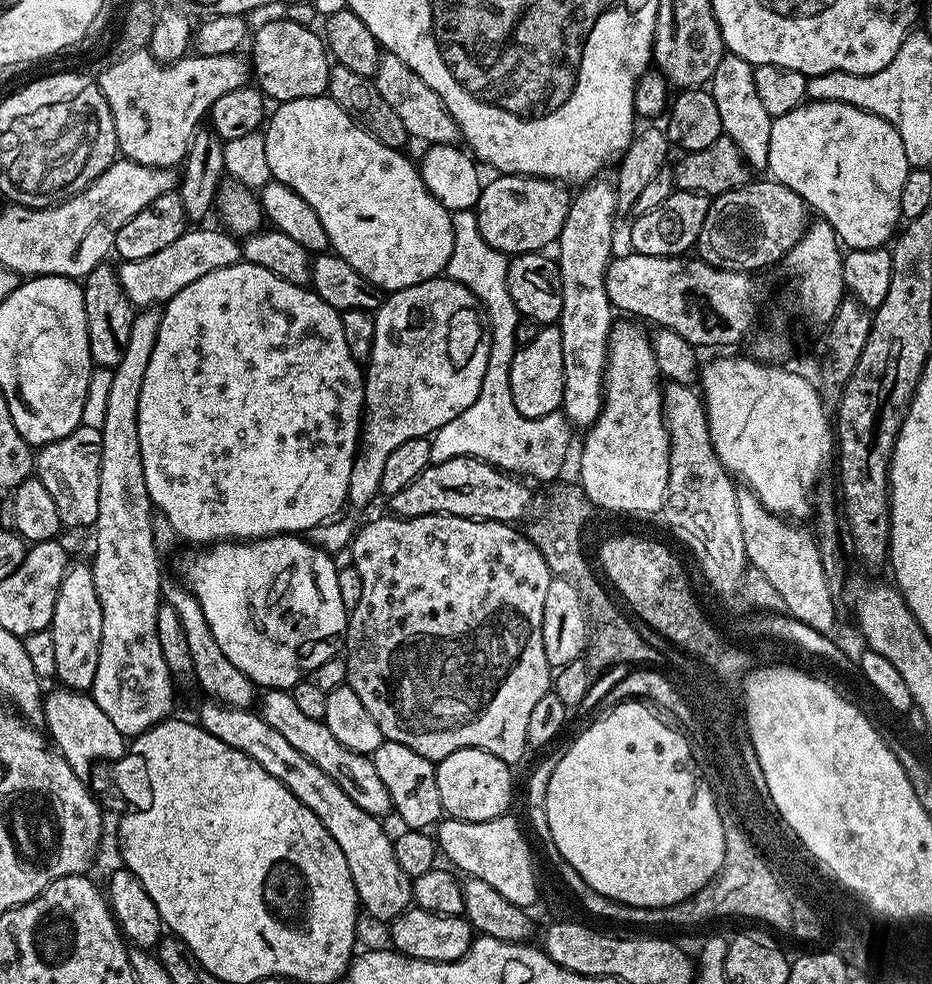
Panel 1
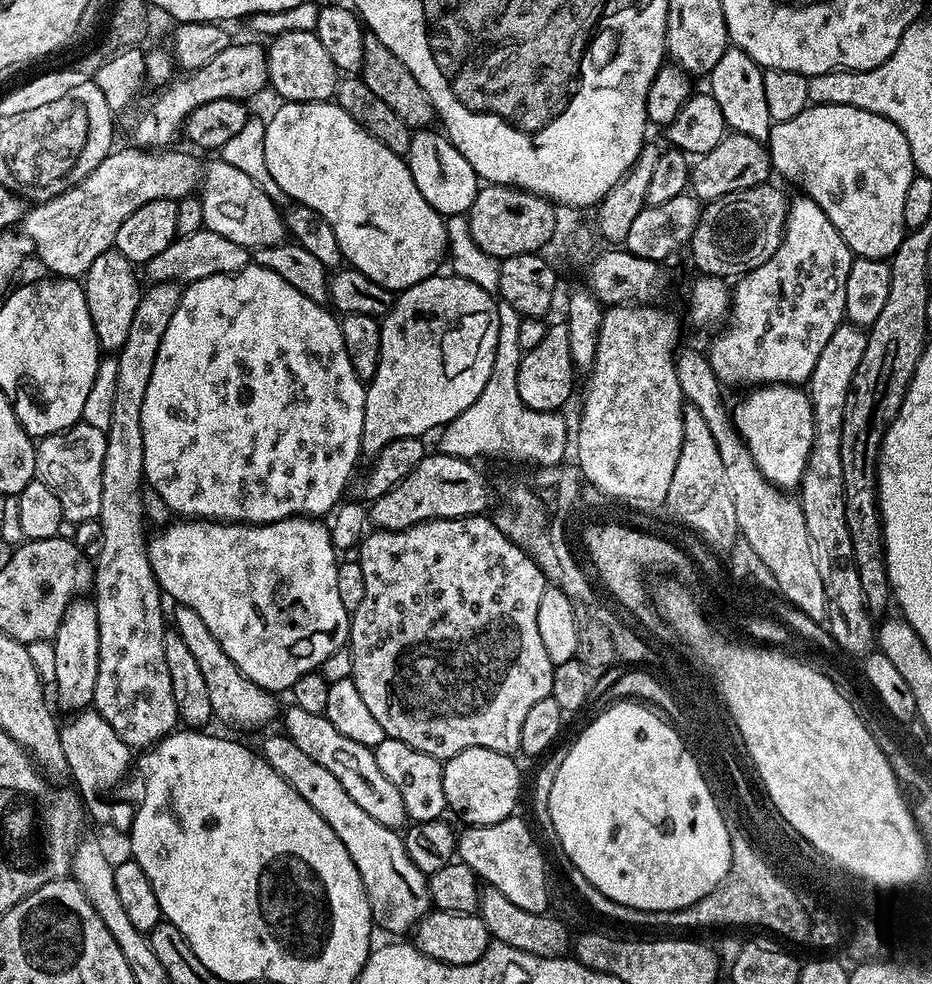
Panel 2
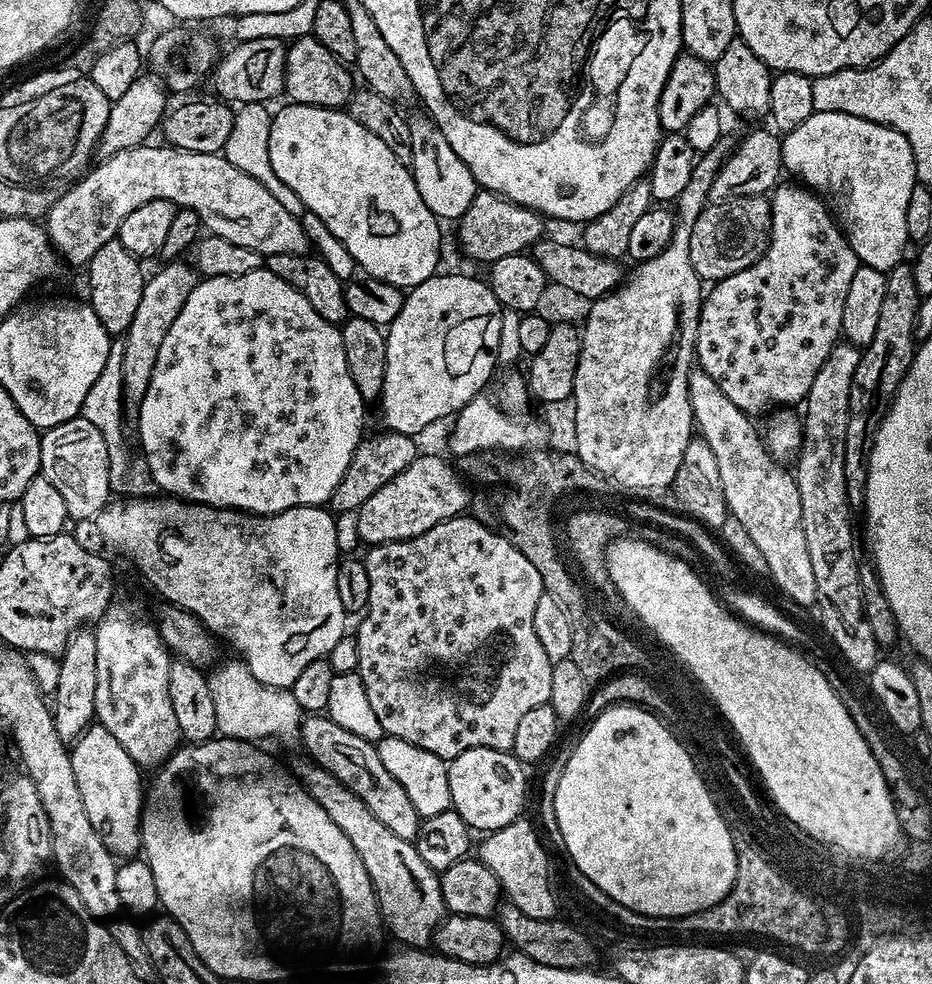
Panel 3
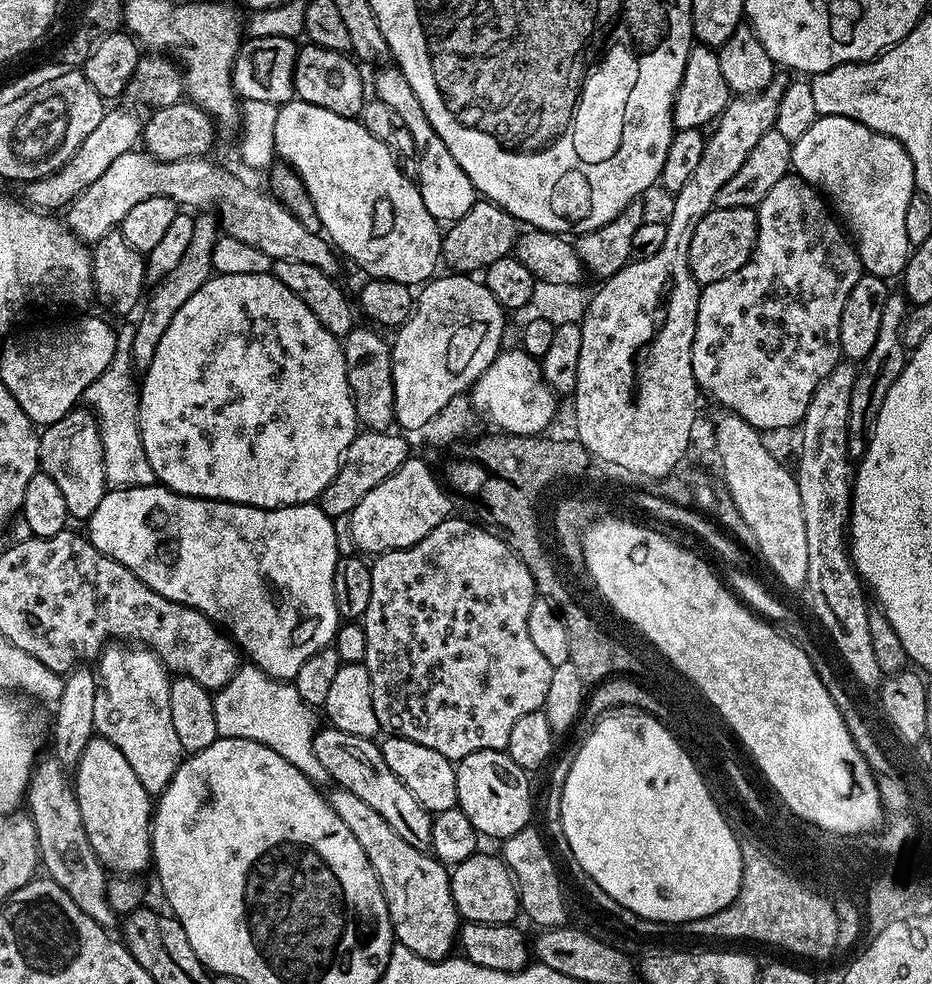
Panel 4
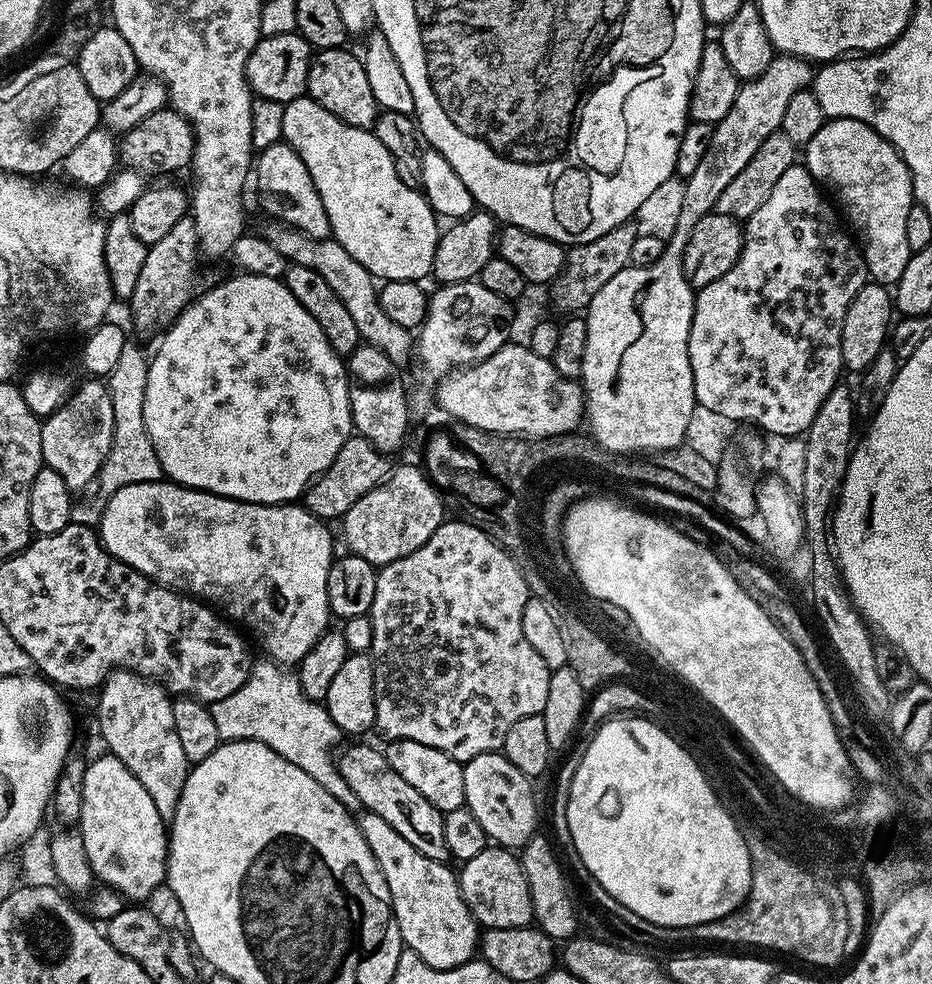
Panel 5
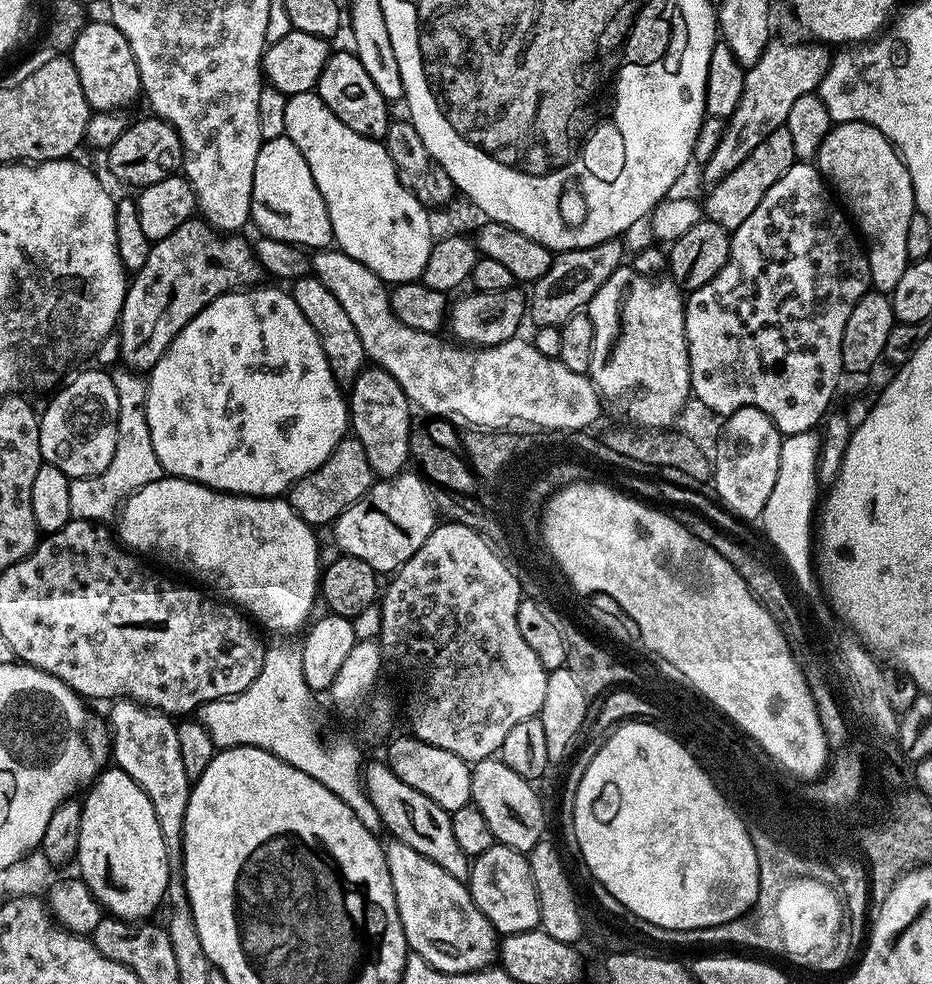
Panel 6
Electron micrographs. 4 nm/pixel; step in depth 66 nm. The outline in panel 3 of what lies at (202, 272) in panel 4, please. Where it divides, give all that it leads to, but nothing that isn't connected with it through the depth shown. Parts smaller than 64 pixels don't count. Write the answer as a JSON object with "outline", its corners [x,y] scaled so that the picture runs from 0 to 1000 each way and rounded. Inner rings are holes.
{"outline":[[[180,266],[177,272],[172,272],[167,277],[160,279],[155,286],[152,304],[144,314],[144,323],[139,327],[137,336],[132,338],[134,348],[134,359],[131,367],[131,400],[133,401],[133,426],[137,429],[145,429],[150,423],[152,404],[157,404],[157,395],[161,392],[161,383],[165,380],[165,368],[170,368],[170,355],[174,352],[174,347],[178,343],[178,338],[182,335],[182,330],[187,328],[187,323],[191,323],[191,315],[200,311],[200,303],[204,303],[204,295],[215,288],[217,282],[205,267],[191,268],[195,266]]]}

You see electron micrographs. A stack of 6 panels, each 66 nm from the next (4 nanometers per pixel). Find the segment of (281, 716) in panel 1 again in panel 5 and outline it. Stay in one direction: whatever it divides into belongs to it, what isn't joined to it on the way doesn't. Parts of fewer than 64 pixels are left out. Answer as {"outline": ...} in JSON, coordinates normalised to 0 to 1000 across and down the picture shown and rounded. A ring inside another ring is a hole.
{"outline":[[[378,754],[366,768],[364,765],[361,772],[361,784],[368,791],[370,802],[374,806],[379,805],[391,816],[389,820],[394,824],[418,835],[418,839],[423,839],[423,843],[427,843],[427,848],[431,848],[431,852],[436,852],[436,856],[444,860],[444,864],[457,868],[457,872],[480,875],[481,861],[474,849],[476,826],[461,819],[461,815],[457,815],[457,811],[453,811],[453,807],[448,807],[448,803],[444,803],[440,795],[435,795],[423,784],[415,767],[409,761],[407,764],[395,756],[382,755],[386,754]]]}

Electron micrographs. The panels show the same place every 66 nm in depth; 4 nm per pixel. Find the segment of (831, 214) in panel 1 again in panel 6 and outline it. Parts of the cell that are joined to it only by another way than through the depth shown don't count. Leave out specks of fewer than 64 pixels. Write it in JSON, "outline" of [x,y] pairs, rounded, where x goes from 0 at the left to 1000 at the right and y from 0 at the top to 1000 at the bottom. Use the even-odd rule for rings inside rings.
{"outline":[[[908,124],[897,126],[886,136],[873,166],[916,225],[929,249],[936,293],[956,299],[968,278],[972,278],[976,266],[972,258],[972,234],[976,231],[976,222],[983,216],[979,179],[970,163],[957,143],[938,128],[929,124]]]}

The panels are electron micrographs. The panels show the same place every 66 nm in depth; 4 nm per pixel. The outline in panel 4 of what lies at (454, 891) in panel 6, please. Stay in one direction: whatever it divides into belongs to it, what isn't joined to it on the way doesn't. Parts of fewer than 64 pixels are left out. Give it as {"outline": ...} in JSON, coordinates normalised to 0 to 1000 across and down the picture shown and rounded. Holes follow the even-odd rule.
{"outline":[[[364,799],[355,803],[357,805],[353,804],[351,811],[354,819],[358,819],[358,827],[363,827],[363,831],[376,839],[380,852],[384,852],[384,860],[388,860],[388,864],[393,864],[393,872],[397,872],[397,880],[414,913],[422,952],[453,974],[477,975],[484,968],[481,966],[490,962],[496,938],[483,909],[482,883],[458,865],[427,852],[410,827],[406,827],[406,823],[397,823],[397,819],[393,819],[384,807],[376,807],[376,803]]]}

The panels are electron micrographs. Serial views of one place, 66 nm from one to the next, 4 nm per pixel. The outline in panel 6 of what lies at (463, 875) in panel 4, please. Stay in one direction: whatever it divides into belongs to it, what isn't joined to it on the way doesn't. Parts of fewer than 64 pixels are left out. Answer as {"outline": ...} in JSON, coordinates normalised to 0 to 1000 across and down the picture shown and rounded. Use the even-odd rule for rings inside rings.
{"outline":[[[530,856],[526,864],[505,875],[500,895],[509,921],[532,942],[533,948],[546,951],[579,943],[577,904],[569,888],[567,871],[547,860]]]}

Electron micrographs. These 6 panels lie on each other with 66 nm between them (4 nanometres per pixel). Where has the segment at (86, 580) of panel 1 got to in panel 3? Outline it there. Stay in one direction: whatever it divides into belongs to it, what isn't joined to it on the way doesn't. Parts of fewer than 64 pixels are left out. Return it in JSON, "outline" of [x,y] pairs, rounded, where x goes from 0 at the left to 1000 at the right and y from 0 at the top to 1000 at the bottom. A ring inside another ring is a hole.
{"outline":[[[91,636],[73,649],[72,657],[62,668],[62,697],[55,704],[54,718],[58,730],[58,742],[62,742],[62,750],[74,758],[82,755],[88,745],[103,732],[101,717],[101,701],[105,701],[105,661],[103,660],[103,643]]]}

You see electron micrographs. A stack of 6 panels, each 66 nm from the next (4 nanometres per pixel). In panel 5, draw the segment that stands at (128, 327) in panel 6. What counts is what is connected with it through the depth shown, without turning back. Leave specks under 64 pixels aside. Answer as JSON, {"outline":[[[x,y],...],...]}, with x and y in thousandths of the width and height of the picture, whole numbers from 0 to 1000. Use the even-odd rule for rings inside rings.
{"outline":[[[205,218],[195,221],[177,240],[170,242],[170,246],[161,249],[157,258],[157,267],[152,269],[152,274],[148,277],[148,288],[144,290],[144,299],[139,302],[142,325],[146,328],[148,336],[168,336],[167,338],[171,338],[193,322],[193,318],[206,308],[208,302],[216,296],[215,276],[210,273],[210,264],[215,263],[215,247]]]}

